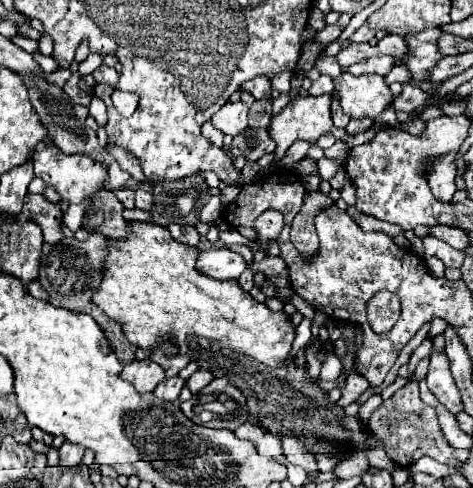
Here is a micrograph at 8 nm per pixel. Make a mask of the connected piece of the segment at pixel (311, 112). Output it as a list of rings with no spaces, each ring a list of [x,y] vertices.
[[[323,94],[323,96],[317,96],[317,98],[313,98],[313,96],[301,96],[301,98],[291,100],[277,116],[273,116],[271,126],[269,126],[269,134],[271,134],[271,138],[277,142],[277,150],[275,150],[275,154],[273,154],[275,160],[273,160],[273,164],[271,164],[273,170],[279,166],[281,158],[283,158],[285,152],[287,152],[287,148],[289,148],[293,142],[297,142],[297,140],[317,142],[319,136],[323,136],[323,134],[333,134],[337,140],[345,140],[349,148],[353,148],[371,141],[379,130],[389,128],[388,126],[379,128],[372,126],[365,132],[356,134],[355,136],[349,136],[345,130],[335,128],[333,120],[331,120],[331,108],[329,108],[329,106],[331,106],[331,96],[329,96],[329,94]]]

